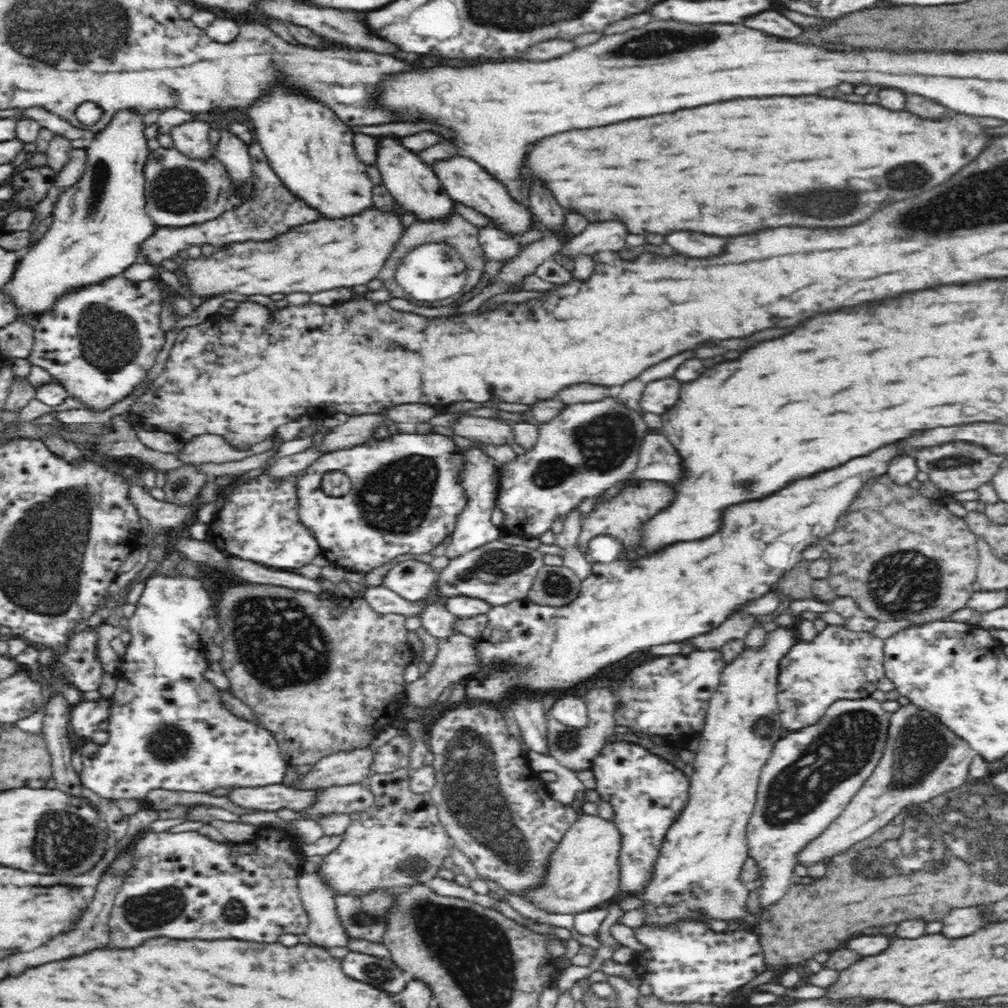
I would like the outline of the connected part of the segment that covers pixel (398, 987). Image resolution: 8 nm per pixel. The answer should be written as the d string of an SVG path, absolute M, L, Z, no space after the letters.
M349 951L344 958L341 958L341 964L342 972L346 976L370 984L376 990L382 990L386 994L398 994L408 984L405 972L400 970L391 959Z

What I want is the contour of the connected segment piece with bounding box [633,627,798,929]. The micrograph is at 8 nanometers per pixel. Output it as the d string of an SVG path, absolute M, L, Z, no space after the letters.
M778 627L772 632L768 632L768 640L762 648L745 648L744 652L738 656L737 660L732 663L728 663L724 672L722 672L721 681L718 685L717 691L711 696L709 707L706 713L705 723L701 730L698 732L698 748L694 751L694 763L692 775L689 777L689 795L687 798L686 807L682 814L674 821L672 826L668 827L664 839L660 843L657 850L657 857L654 864L651 866L649 872L649 878L647 883L643 886L642 890L634 891L633 895L636 900L640 900L640 910L644 912L644 924L636 929L654 928L654 929L666 929L666 926L678 925L680 920L698 920L698 922L704 922L704 925L710 924L710 922L716 922L716 920L722 920L722 922L732 922L732 920L742 920L742 922L748 922L752 927L757 925L757 915L752 914L748 910L748 896L750 896L750 886L747 886L742 882L742 868L746 864L746 860L750 858L750 847L748 842L748 822L754 812L754 806L756 806L756 796L758 796L758 784L760 784L760 774L763 766L766 764L772 750L774 750L774 744L784 738L784 730L780 728L780 722L778 722L778 704L776 704L776 684L778 684L778 662L782 660L782 656L788 654L790 646L794 646L794 640L798 640L795 637L795 632L792 627Z

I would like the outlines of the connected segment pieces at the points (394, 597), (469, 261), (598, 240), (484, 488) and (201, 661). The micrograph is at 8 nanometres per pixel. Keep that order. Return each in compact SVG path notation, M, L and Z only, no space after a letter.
M384 585L372 586L364 592L363 600L374 609L377 614L402 614L405 617L416 616L422 612L430 603L424 600L417 602L407 602L392 590L385 588Z
M453 209L452 212L445 217L435 218L430 220L416 220L411 225L407 226L405 233L402 234L401 241L398 242L394 252L390 255L389 260L386 262L386 266L383 266L382 274L378 274L377 278L382 280L382 286L386 286L385 289L390 292L392 296L396 298L406 298L408 296L407 292L396 282L396 277L394 272L396 272L397 266L402 262L402 258L407 252L410 252L413 248L426 243L446 243L454 247L460 254L462 254L464 261L466 261L466 272L468 273L468 280L466 280L466 286L462 288L460 295L470 292L472 288L478 286L482 274L484 274L484 263L487 260L484 249L480 246L480 241L478 236L480 236L479 226L474 225L472 221L468 220L458 209Z
M606 220L590 224L578 236L570 236L567 244L559 252L575 259L578 254L590 255L600 250L620 250L626 244L626 236L628 236L628 226L624 222Z
M473 445L470 449L465 452L466 458L469 459L469 462L466 462L466 470L462 474L464 478L464 485L466 487L466 493L469 494L469 504L465 506L464 512L458 518L458 525L456 526L454 533L450 534L450 544L446 548L446 557L448 559L456 559L484 544L493 542L500 537L500 528L493 525L491 522L491 510L495 507L495 498L497 495L498 486L498 477L495 472L495 462L494 458L490 457L482 448L478 445Z
M154 573L145 580L144 592L140 596L140 600L136 605L133 616L128 619L128 627L132 638L126 645L126 652L122 657L122 666L117 670L116 689L111 697L109 724L108 724L108 740L104 744L95 744L93 742L83 742L80 744L80 752L82 759L82 782L86 788L90 788L102 799L108 801L143 799L150 790L164 789L174 792L200 792L206 793L215 790L218 787L234 788L234 787L257 787L283 782L284 771L287 762L281 756L281 747L273 734L264 727L254 724L250 721L244 721L238 718L225 705L222 699L222 691L205 678L209 661L206 659L206 644L202 642L202 638L198 634L202 634L202 622L210 616L212 610L212 596L208 594L208 590L204 588L204 584L192 576L162 576L162 574Z

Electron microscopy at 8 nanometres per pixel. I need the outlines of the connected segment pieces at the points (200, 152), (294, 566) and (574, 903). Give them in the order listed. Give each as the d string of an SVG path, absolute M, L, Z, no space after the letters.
M196 118L173 126L170 132L173 146L192 158L207 157L214 153L214 148L208 141L208 130L212 127L212 124Z
M270 473L238 486L219 503L208 528L208 542L240 560L252 560L266 567L296 571L322 554L314 532L302 521L298 499L298 474L279 479Z
M582 813L566 832L558 850L553 852L546 883L531 894L522 896L546 912L578 914L607 902L620 891L622 833L617 822L602 816Z

